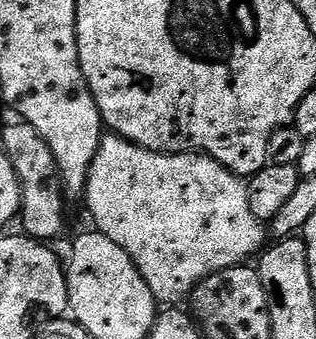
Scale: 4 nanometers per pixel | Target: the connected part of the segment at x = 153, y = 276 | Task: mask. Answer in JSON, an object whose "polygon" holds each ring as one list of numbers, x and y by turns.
{"polygon":[[118,135,104,136,101,147,91,164,85,194,86,201,87,209,91,212,92,219,95,220,94,228,98,232,104,233,109,239,113,239,113,243,117,243,130,255,135,266,141,271,145,283,149,283,156,302,163,304,164,301,164,306,167,307,178,306,183,303,179,301,185,300,186,297,188,300,194,294,196,287,209,275,213,275,222,269,232,269,234,265,250,262,250,257,253,256,252,258,254,258,264,248,263,240,269,237,264,222,259,221,257,215,253,215,249,205,247,181,240,177,238,173,233,172,232,169,226,169,222,163,213,160,206,153,158,153,141,145,135,145,134,142,127,141,126,138]]}

